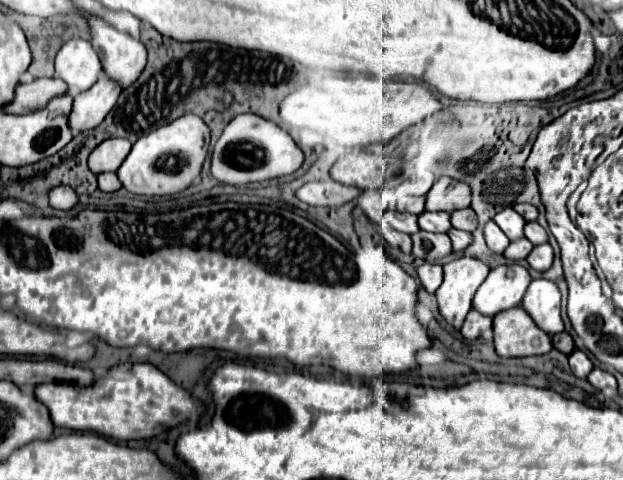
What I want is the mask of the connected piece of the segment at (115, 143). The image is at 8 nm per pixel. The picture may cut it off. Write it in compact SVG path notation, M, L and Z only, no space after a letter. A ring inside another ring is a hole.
M108 138L102 144L98 144L96 150L92 150L88 158L88 166L94 174L102 172L116 172L120 164L126 160L132 144L124 138Z

